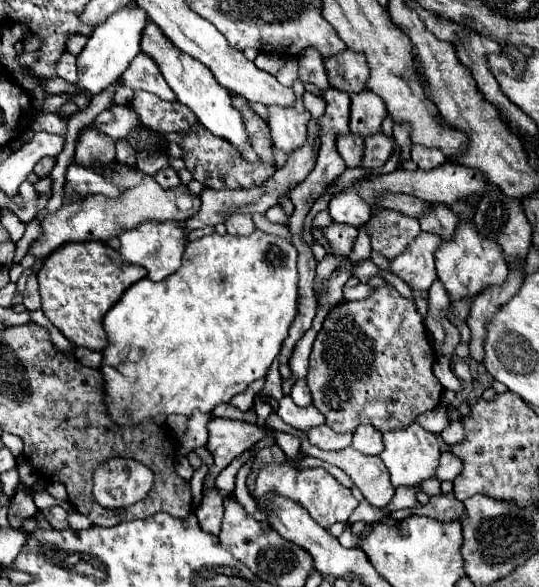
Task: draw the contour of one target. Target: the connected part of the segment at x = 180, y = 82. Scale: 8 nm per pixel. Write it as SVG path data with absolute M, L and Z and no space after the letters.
M147 19L145 27L143 27L139 45L141 45L141 53L149 55L157 63L167 85L177 95L177 101L187 105L195 113L197 121L201 121L213 135L227 139L231 145L237 145L237 149L241 149L249 161L257 161L257 155L253 153L253 149L249 145L249 137L243 129L241 113L231 107L231 93L227 89L223 89L215 81L215 77L211 77L211 73L207 73L205 65L199 65L199 61L195 61L193 57L187 57L187 53L179 53L179 49L175 49L175 45L171 45L171 41L167 41L163 31L151 19Z

